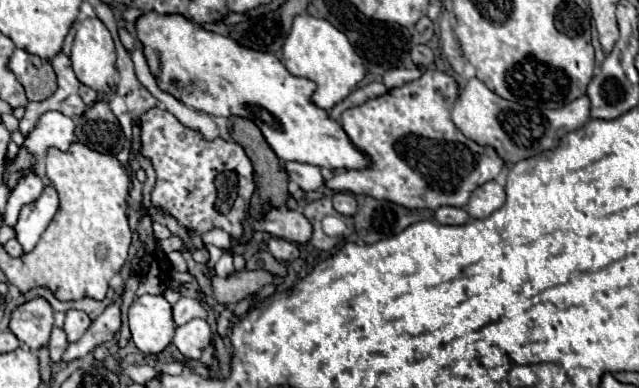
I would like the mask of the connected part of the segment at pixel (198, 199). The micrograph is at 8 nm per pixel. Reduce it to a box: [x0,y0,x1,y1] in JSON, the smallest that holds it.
[141,109,255,247]

